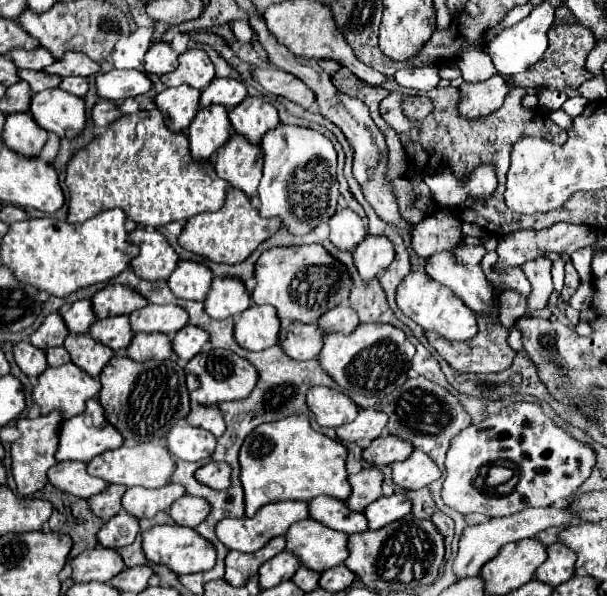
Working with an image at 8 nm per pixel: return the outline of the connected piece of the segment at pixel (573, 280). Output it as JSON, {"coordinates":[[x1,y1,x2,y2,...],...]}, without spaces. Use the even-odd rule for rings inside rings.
{"coordinates":[[569,260,569,262,565,264,565,286,563,286,563,290,561,290,561,296,563,296,565,302,567,302,567,300,571,298,571,294,577,290,577,286,579,286,579,274,577,274,573,262]]}

